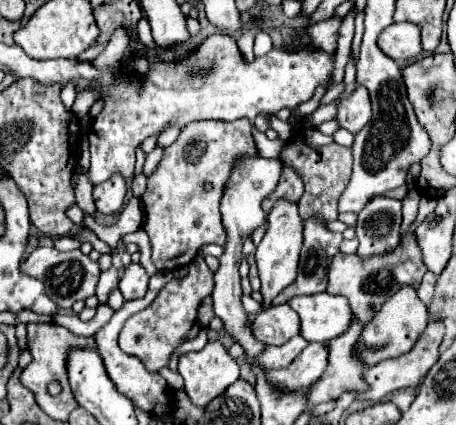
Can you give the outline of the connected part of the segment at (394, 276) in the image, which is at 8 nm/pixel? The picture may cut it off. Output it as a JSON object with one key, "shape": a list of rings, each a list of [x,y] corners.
{"shape":[[[426,197],[420,199],[420,211],[418,211],[416,221],[402,235],[400,245],[392,253],[370,255],[368,259],[362,259],[356,253],[352,253],[352,255],[344,255],[344,253],[334,255],[334,259],[332,259],[330,267],[328,267],[328,287],[326,287],[326,291],[332,293],[332,295],[334,293],[336,295],[344,295],[348,299],[348,303],[350,303],[356,319],[362,325],[368,323],[368,319],[382,307],[382,303],[386,299],[390,299],[404,283],[408,283],[412,287],[420,285],[420,279],[424,277],[424,271],[428,271],[428,269],[422,263],[422,251],[420,251],[420,247],[416,243],[414,229],[432,213],[434,207],[436,207],[434,199],[426,199]]]}

